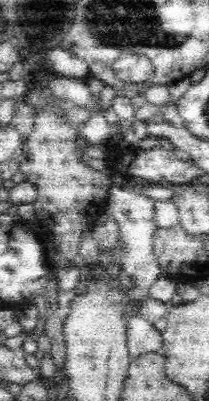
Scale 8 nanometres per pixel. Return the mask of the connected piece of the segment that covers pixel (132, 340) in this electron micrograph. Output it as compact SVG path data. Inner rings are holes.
M136 312L126 318L127 347L131 358L162 351L161 332Z

